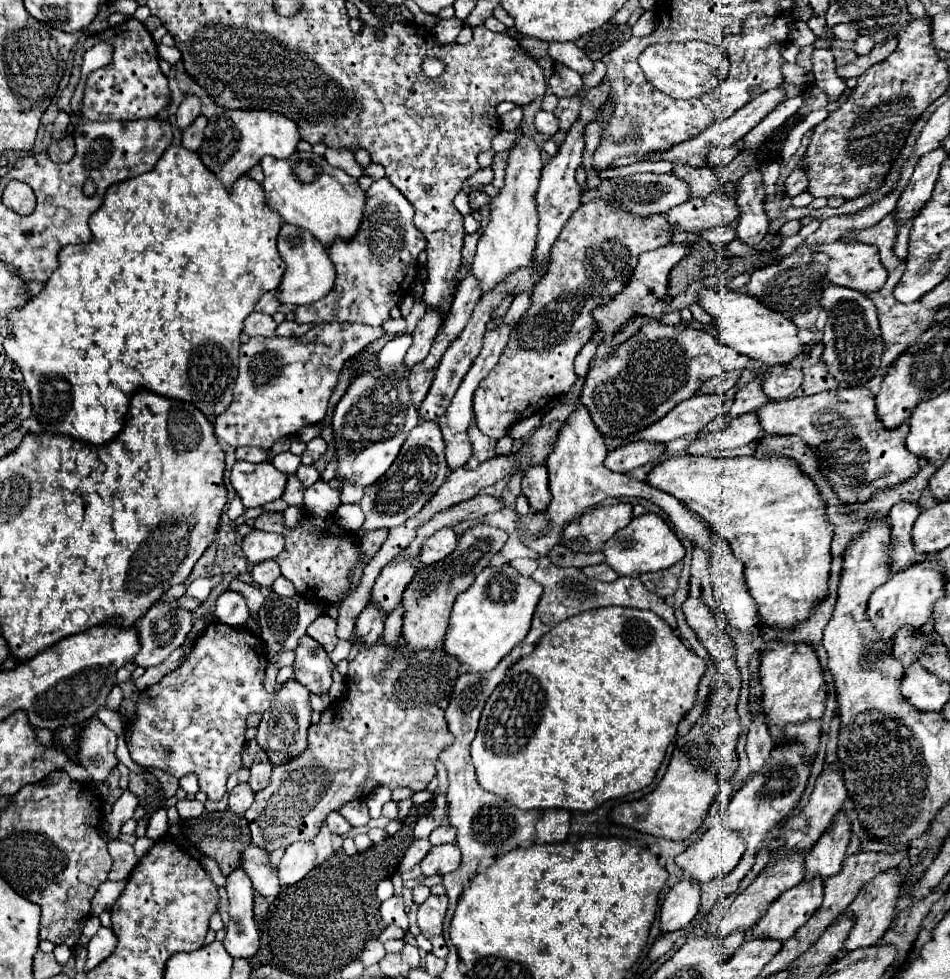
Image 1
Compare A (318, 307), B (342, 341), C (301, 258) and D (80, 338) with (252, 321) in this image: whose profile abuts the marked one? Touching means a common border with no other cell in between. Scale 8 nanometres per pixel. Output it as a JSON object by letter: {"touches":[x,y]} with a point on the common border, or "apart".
{"A":"apart","B":{"touches":[263,335]},"C":"apart","D":{"touches":[244,319]}}

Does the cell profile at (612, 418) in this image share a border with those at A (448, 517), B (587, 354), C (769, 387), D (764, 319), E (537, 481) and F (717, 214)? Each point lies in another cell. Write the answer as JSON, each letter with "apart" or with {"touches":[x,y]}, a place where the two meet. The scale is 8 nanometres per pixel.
{"A":"apart","B":{"touches":[589,367]},"C":"apart","D":{"touches":[732,347]},"E":"apart","F":"apart"}

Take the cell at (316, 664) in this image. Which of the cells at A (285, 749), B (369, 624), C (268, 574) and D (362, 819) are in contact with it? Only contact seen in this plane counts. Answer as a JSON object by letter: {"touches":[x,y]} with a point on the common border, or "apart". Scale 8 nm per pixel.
{"A":{"touches":[302,684]},"B":"apart","C":"apart","D":"apart"}

